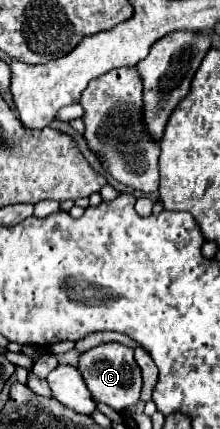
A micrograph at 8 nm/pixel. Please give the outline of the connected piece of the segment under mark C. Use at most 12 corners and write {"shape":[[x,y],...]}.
{"shape":[[105,343],[81,353],[93,399],[115,411],[139,401],[133,349]]}

